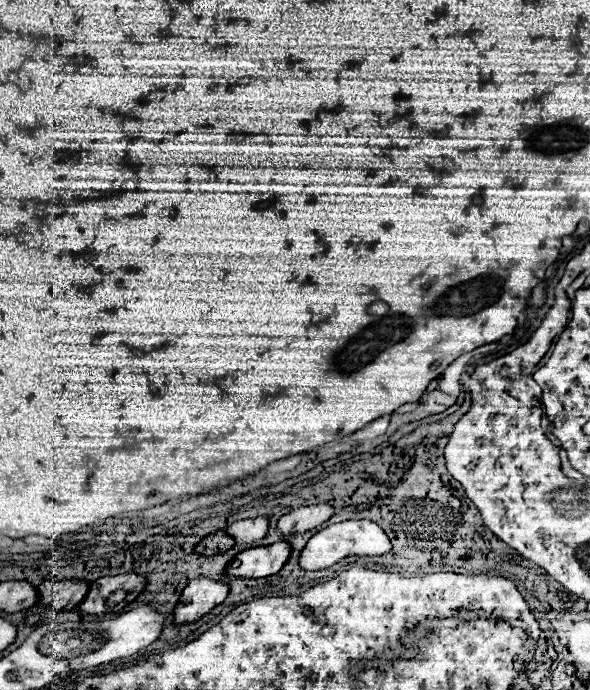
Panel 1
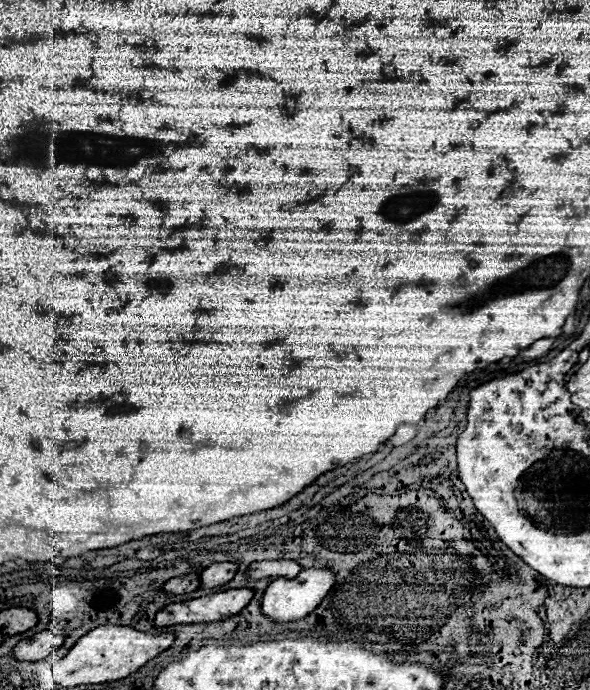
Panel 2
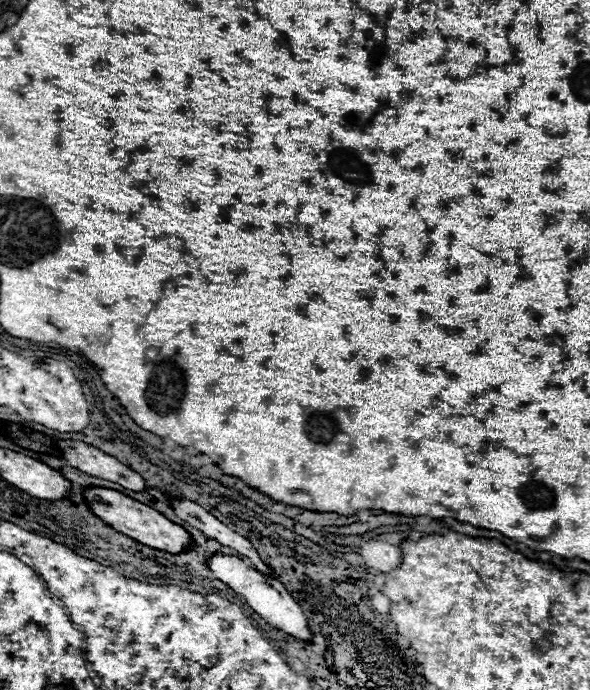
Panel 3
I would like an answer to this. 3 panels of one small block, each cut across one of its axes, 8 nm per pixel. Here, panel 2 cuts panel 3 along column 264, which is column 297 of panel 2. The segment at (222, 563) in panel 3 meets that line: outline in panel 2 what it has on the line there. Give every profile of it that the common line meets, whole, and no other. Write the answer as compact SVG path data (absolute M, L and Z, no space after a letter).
M304 568L296 578L276 578L270 582L270 586L264 592L262 598L262 614L268 616L274 622L296 622L306 618L316 610L316 606L322 602L322 598L328 594L328 590L334 584L334 572L328 568Z

